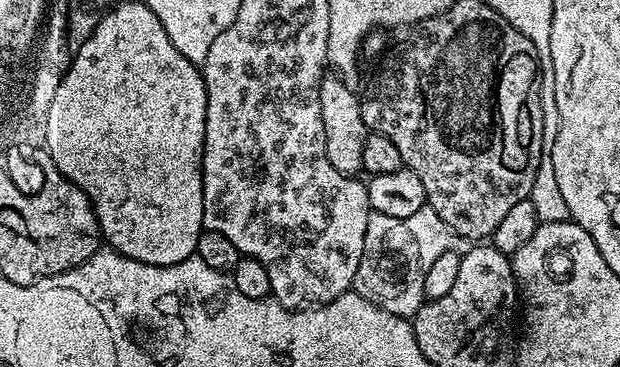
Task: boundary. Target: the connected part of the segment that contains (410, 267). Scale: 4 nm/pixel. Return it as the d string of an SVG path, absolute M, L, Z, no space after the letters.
M429 207L405 219L393 219L373 211L365 227L365 246L354 276L352 290L375 306L398 317L414 318L425 300L425 275L441 255L456 248L457 238L451 229Z

